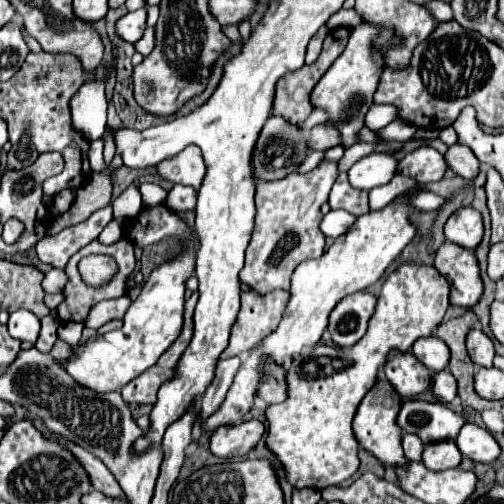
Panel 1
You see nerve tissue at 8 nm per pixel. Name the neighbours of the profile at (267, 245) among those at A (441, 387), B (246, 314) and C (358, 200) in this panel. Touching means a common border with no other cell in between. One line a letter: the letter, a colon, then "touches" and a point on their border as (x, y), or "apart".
A: apart
B: touches (269, 291)
C: touches (331, 187)

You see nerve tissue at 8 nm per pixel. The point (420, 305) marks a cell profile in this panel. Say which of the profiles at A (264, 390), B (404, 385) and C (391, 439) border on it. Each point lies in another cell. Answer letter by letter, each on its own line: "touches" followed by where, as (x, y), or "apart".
A: touches (285, 389)
B: touches (392, 350)
C: touches (356, 412)

